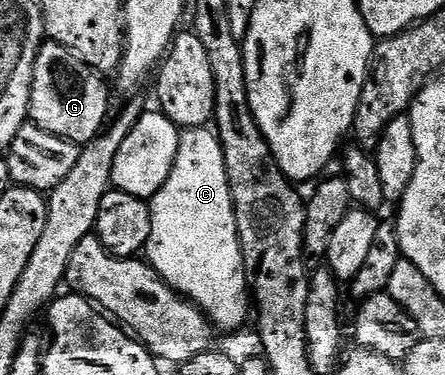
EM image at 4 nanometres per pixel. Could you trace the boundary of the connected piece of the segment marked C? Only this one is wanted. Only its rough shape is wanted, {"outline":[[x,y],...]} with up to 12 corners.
{"outline":[[179,135],[150,267],[215,329],[252,312],[222,143]]}

